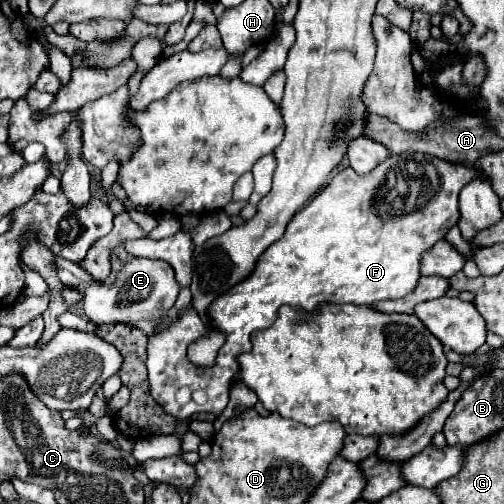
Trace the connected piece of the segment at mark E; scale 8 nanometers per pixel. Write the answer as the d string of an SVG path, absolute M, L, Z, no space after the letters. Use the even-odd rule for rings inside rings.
M56 257L54 265L58 279L84 295L84 311L88 319L100 325L122 323L128 327L136 327L146 335L156 335L156 331L162 329L162 323L168 313L166 301L170 301L172 309L180 291L174 279L174 269L166 261L134 257L120 269L114 283L94 283L94 279L87 271L62 257Z

